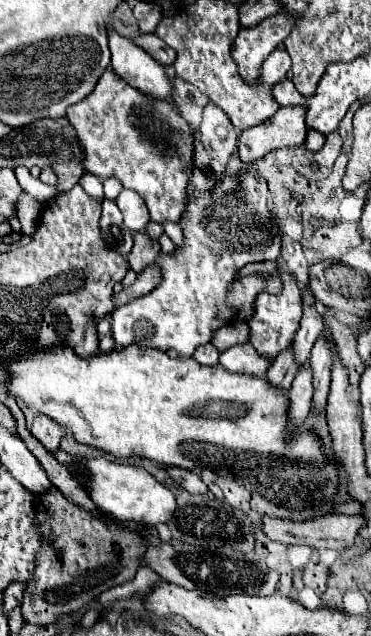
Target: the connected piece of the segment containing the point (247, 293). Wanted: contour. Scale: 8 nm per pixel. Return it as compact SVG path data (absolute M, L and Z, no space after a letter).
M272 273L268 279L262 279L258 275L248 275L248 277L234 281L230 295L228 295L228 303L236 311L236 321L244 321L252 313L256 295L264 291L266 293L282 291L282 281L278 273Z

